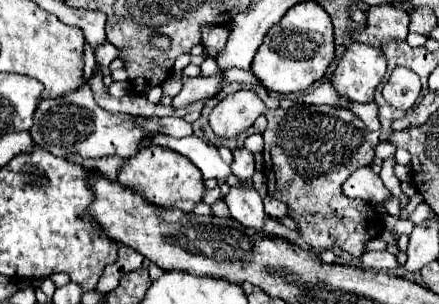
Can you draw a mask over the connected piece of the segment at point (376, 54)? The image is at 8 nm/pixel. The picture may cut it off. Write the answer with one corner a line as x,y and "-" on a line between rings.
354,42
338,62
332,76
332,84
342,96
338,106
346,100
372,102
374,90
382,82
386,72
386,58
380,48
372,48
362,42

